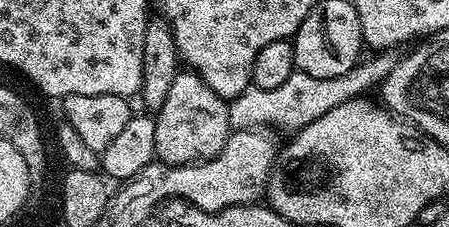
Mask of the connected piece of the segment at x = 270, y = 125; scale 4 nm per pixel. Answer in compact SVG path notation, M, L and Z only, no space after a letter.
M381 53L375 54L374 59L359 61L348 73L340 73L340 77L312 77L303 71L294 70L276 89L260 89L248 86L237 97L229 100L228 121L234 131L247 129L275 129L287 127L290 133L297 133L304 125L316 121L316 117L324 117L328 109L336 109L344 101L350 101L367 94L370 86L381 84L386 74L398 63L399 56L385 59Z

